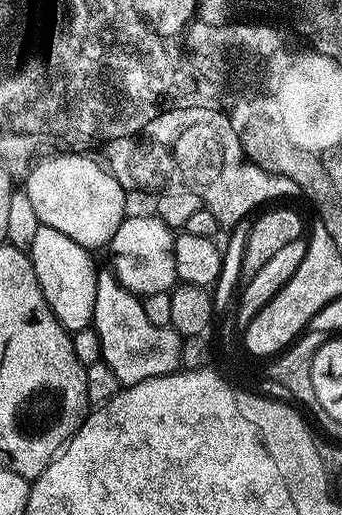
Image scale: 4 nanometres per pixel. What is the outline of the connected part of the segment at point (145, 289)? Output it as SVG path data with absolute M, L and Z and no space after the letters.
M137 214L134 218L133 215L126 216L107 247L108 253L113 253L111 269L114 278L126 290L138 296L164 294L172 291L177 282L173 255L174 231L166 222L149 214Z

